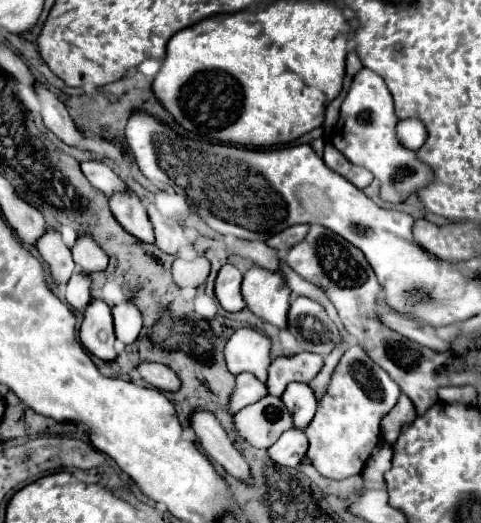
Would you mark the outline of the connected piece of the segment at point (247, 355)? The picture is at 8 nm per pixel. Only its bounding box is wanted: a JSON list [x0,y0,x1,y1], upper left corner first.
[225,328,271,380]

